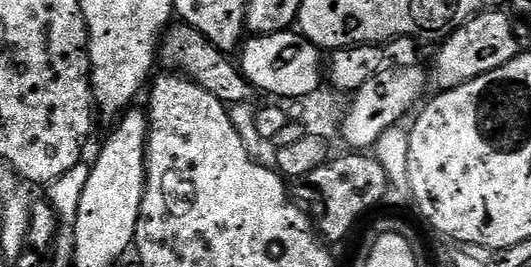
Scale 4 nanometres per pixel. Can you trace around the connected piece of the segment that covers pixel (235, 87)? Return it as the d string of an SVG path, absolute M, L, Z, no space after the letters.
M186 25L172 26L159 45L159 61L171 71L186 73L190 80L196 81L205 91L215 95L226 105L252 102L259 91L240 73L240 68L229 62L228 56L217 49L201 33Z

